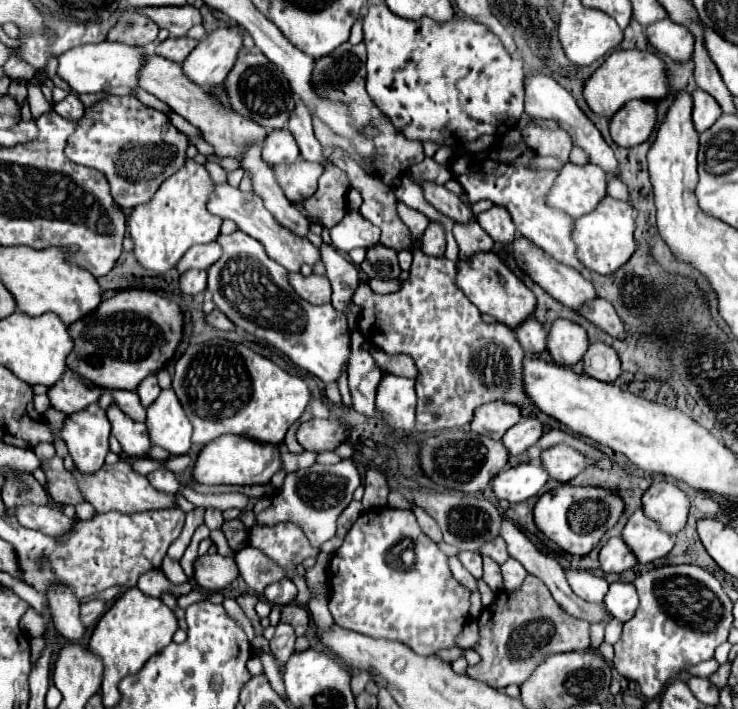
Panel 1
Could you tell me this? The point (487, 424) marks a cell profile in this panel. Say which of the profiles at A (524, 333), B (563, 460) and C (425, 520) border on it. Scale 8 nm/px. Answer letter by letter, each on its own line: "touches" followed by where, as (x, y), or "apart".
A: apart
B: apart
C: apart

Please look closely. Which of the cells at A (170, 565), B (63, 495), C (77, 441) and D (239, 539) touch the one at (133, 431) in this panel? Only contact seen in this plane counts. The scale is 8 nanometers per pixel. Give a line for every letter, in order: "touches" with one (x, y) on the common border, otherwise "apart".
A: apart
B: apart
C: touches (109, 421)
D: apart

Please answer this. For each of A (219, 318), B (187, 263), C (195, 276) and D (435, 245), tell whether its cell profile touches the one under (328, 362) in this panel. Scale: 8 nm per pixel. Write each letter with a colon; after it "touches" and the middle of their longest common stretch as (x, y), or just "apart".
A: touches (227, 317)
B: touches (220, 256)
C: touches (206, 280)
D: apart

